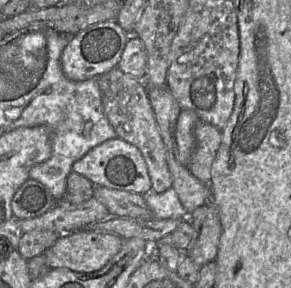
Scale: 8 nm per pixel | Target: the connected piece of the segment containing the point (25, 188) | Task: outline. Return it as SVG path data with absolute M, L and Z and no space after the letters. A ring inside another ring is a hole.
M28 178L11 200L12 216L16 219L38 217L57 204L50 190L41 182Z

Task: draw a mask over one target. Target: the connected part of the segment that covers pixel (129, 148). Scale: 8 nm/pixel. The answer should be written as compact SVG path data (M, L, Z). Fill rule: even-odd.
M119 137L109 139L92 148L73 164L72 170L86 177L94 185L138 194L153 191L147 165L142 153L136 146Z

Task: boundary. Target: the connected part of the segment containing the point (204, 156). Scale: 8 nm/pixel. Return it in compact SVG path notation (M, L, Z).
M199 121L194 130L195 146L188 163L189 171L201 182L209 183L222 133L212 124Z

